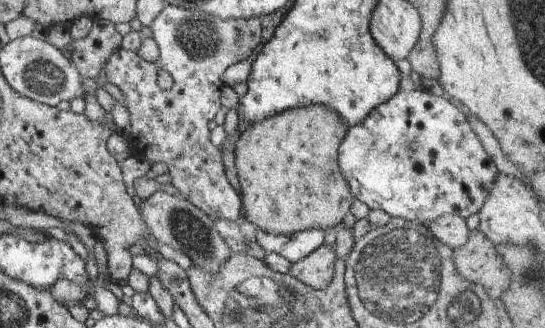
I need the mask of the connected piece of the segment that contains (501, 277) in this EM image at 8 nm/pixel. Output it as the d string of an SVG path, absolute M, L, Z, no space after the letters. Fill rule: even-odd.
M474 229L465 245L453 249L453 259L460 276L471 283L479 282L498 300L510 288L512 271L502 262L494 246L480 229Z

